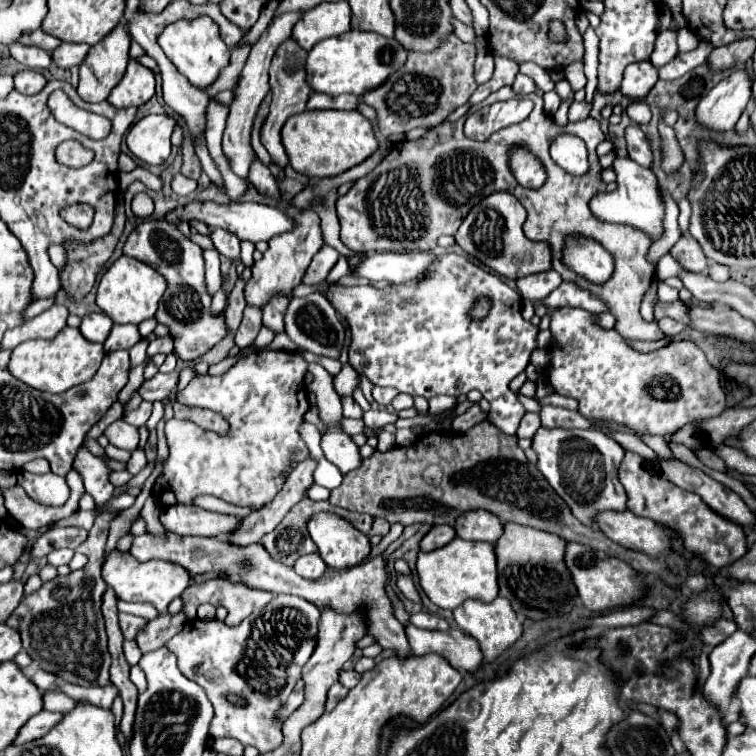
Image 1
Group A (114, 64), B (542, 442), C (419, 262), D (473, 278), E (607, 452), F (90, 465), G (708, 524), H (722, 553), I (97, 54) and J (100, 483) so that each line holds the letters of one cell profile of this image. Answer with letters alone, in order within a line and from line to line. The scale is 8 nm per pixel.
A I
B E
C
D
F J
G H

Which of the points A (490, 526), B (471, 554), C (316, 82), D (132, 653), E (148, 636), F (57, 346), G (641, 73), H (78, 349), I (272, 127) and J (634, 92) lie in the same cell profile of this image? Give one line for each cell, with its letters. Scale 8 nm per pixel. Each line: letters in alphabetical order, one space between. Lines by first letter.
A
B
C
D
E
F H
G J
I

